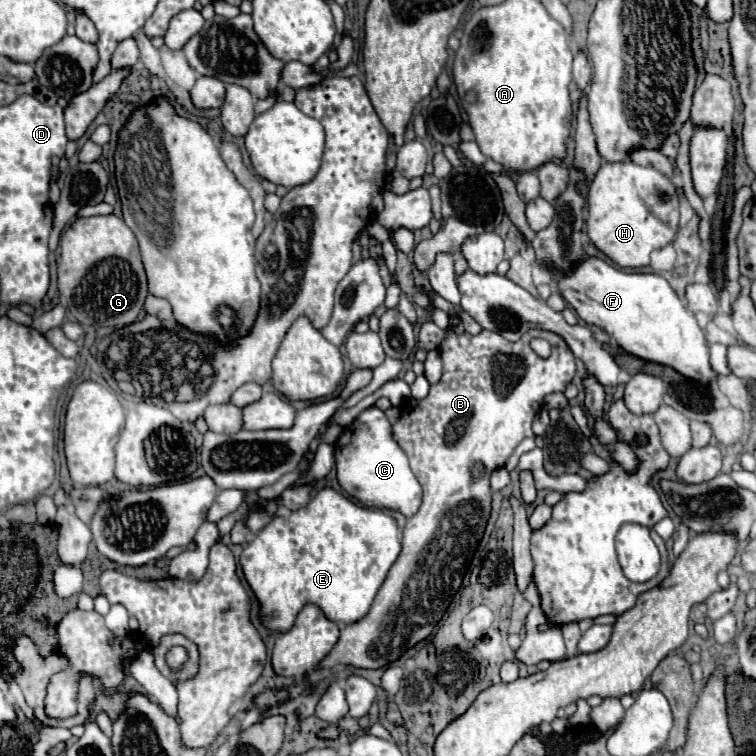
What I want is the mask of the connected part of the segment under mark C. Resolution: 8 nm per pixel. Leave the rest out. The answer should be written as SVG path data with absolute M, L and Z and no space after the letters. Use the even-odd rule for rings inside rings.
M378 408L364 410L336 440L336 470L338 482L348 496L368 508L386 508L414 516L422 502L422 488L416 476L410 472L406 452L392 436L392 424Z

